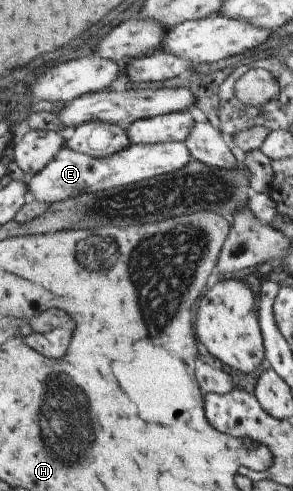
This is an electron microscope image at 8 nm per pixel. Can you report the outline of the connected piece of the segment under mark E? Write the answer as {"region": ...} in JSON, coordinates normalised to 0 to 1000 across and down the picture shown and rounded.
{"region":[[[577,287],[543,293],[444,293],[433,303],[365,316],[317,320],[270,308],[249,308],[215,295],[195,316],[109,360],[96,360],[99,403],[181,413],[263,401],[280,393],[338,393],[396,381],[447,379],[457,373],[539,363],[625,344],[655,324],[631,289]]]}

